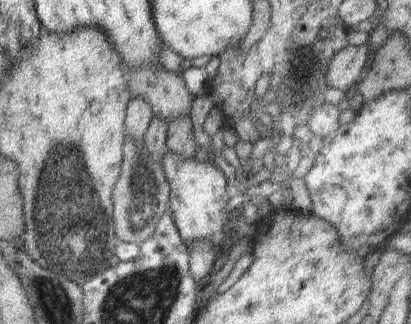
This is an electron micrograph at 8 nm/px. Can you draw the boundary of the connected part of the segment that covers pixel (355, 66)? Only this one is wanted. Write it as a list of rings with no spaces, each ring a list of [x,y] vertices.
[[[366,44],[348,45],[334,54],[326,72],[326,86],[344,91],[360,83],[366,74],[366,60],[369,60],[369,55]]]

